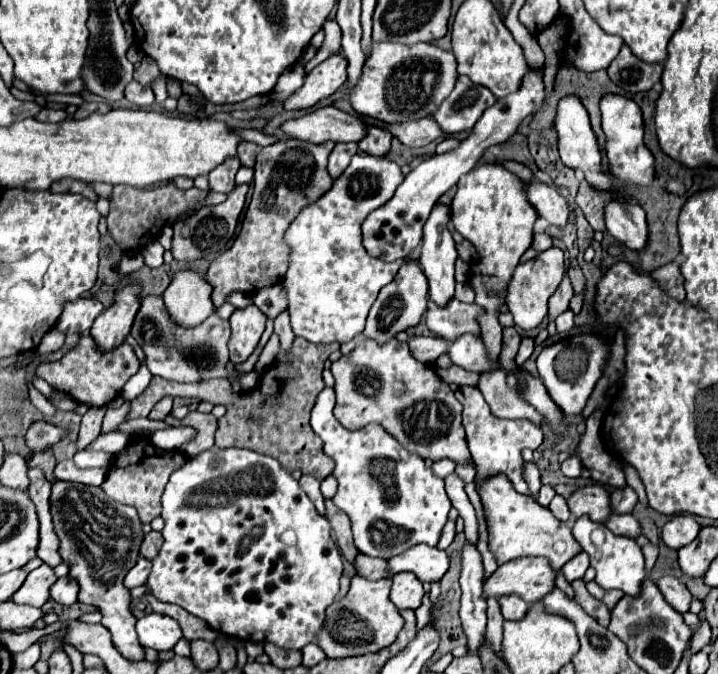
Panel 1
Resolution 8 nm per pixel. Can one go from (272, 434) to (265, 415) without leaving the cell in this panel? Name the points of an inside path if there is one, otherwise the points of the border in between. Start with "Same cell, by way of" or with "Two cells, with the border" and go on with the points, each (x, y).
Same cell, by way of (268, 425)

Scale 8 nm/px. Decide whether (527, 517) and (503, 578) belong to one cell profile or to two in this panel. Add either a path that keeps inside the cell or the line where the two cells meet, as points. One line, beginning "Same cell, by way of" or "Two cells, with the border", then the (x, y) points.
Two cells, with the border (499, 564), (507, 563), (508, 561), (519, 559), (522, 557), (543, 557), (549, 559), (550, 565), (554, 569), (560, 571)

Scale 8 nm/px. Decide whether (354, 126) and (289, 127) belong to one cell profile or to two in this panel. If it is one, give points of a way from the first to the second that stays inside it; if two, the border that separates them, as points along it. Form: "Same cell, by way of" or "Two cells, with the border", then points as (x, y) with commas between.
Same cell, by way of (322, 127)

